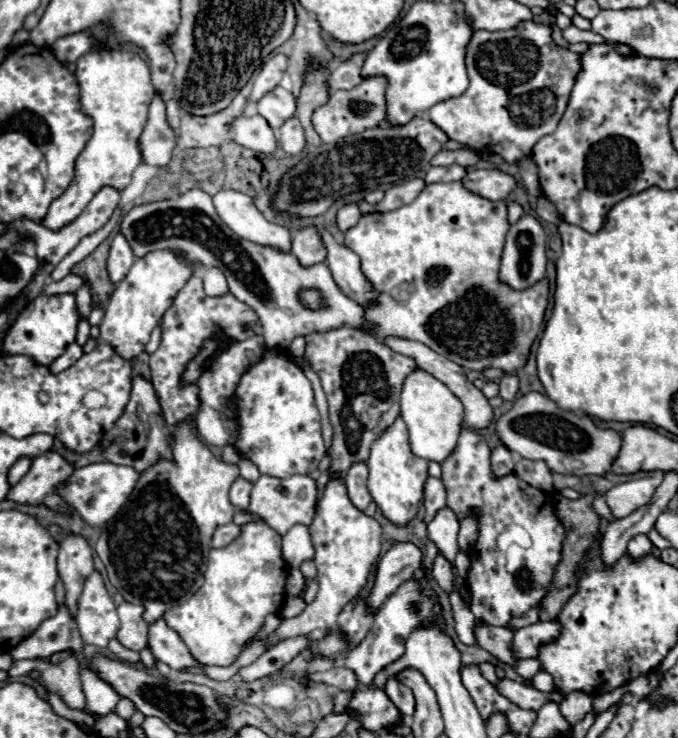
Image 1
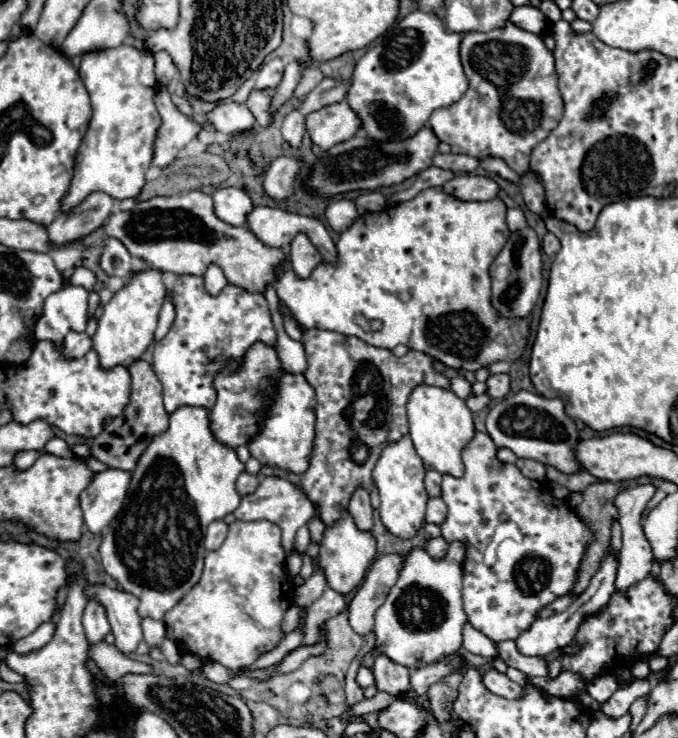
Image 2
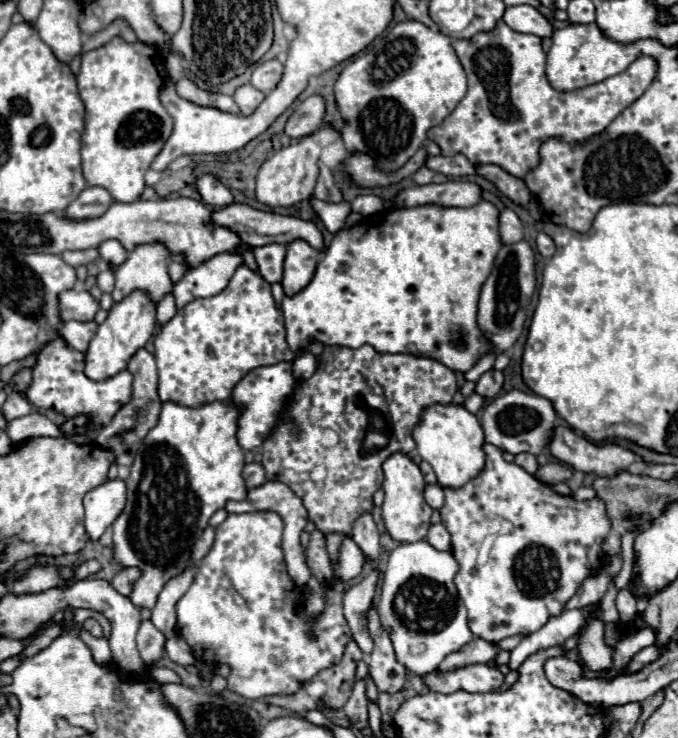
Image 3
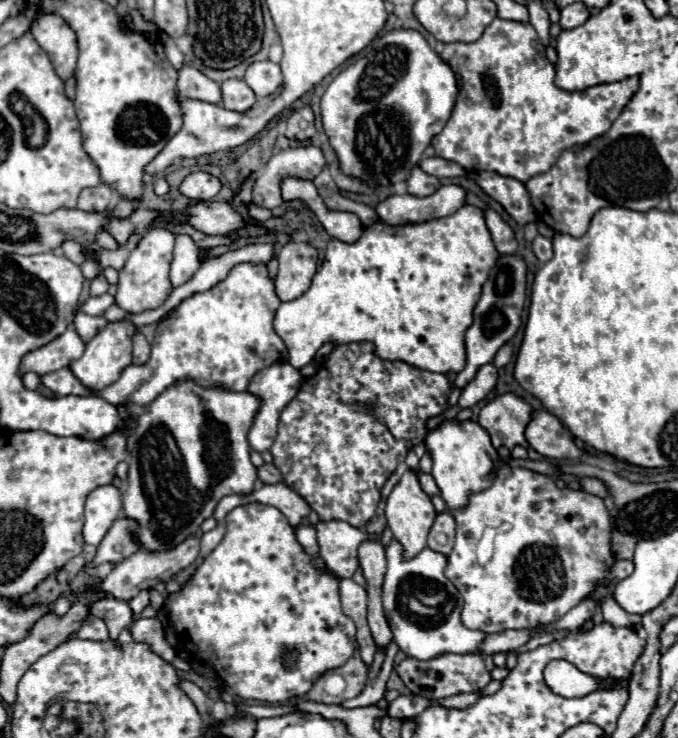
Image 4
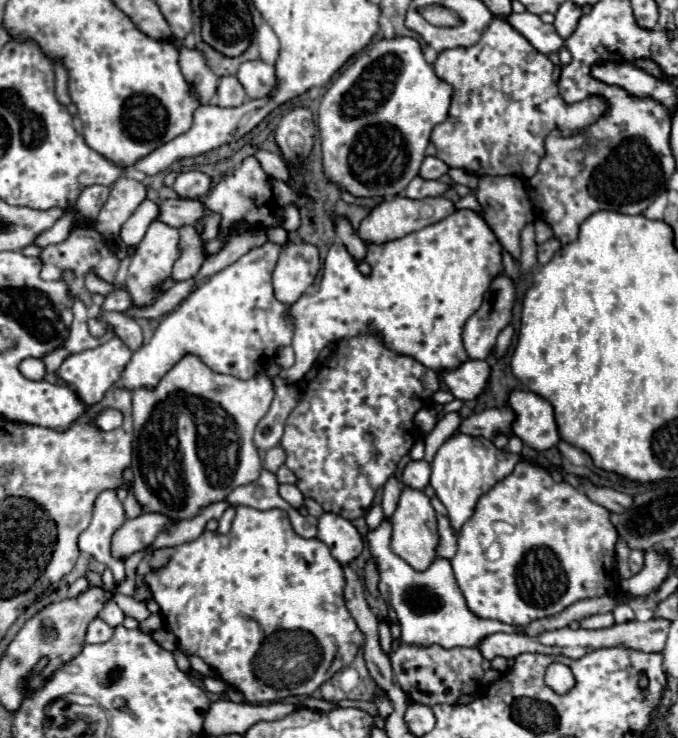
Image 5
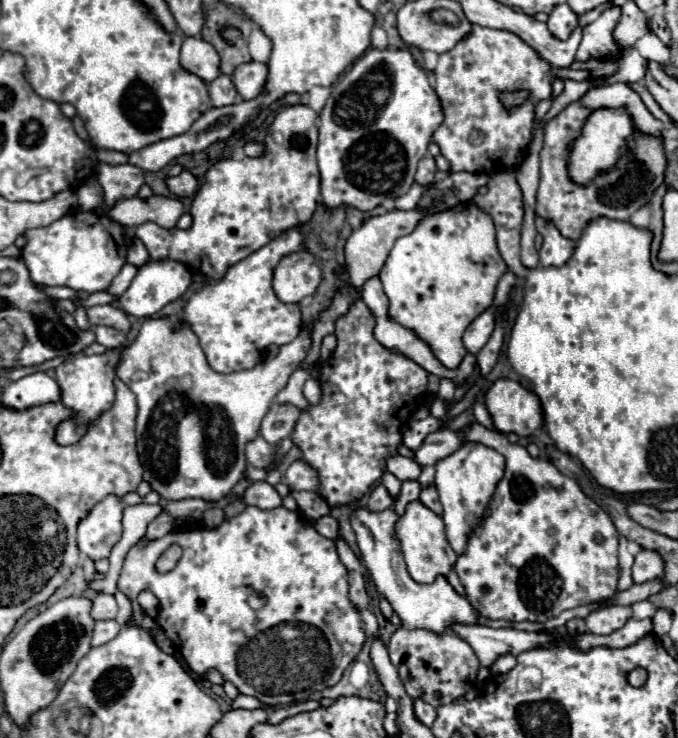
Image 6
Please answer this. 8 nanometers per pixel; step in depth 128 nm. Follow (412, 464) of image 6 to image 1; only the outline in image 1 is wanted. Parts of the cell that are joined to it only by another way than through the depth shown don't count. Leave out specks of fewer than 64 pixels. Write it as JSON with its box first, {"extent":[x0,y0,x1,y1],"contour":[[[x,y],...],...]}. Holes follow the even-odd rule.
{"extent":[428,508,476,646],"contour":[[[442,508],[436,514],[436,518],[428,522],[428,538],[436,544],[438,552],[452,562],[458,554],[458,542],[456,542],[458,530],[460,530],[460,520],[450,508]],[[454,568],[454,578],[456,578],[456,584],[454,584],[454,592],[450,594],[450,602],[452,602],[452,610],[454,610],[454,620],[456,620],[456,634],[458,638],[468,644],[468,646],[474,646],[476,644],[476,638],[474,638],[474,614],[464,606],[462,602],[462,596],[460,596],[460,586],[464,584],[464,580],[458,576],[456,568]]]}

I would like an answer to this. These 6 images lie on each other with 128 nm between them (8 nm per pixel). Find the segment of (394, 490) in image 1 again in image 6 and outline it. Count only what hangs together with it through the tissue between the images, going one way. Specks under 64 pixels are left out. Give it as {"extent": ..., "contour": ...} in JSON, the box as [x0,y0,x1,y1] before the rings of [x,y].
{"extent":[394,500,456,584],"contour":[[[414,500],[414,502],[410,502],[406,506],[404,514],[396,522],[394,536],[400,542],[400,548],[402,548],[406,566],[408,566],[408,572],[410,572],[410,576],[416,582],[430,584],[432,580],[436,580],[436,576],[440,576],[440,574],[448,576],[448,572],[454,568],[456,552],[450,548],[450,544],[446,540],[444,522],[430,508],[426,508],[420,500]]]}

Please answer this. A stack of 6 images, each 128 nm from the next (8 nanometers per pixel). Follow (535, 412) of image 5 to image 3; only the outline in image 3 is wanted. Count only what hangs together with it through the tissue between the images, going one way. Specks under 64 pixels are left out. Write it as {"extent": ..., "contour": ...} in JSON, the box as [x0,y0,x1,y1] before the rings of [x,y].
{"extent":[550,426,642,478],"contour":[[[558,426],[554,440],[550,444],[552,456],[568,464],[574,470],[612,478],[620,472],[626,472],[634,462],[640,462],[642,456],[620,446],[620,444],[594,444],[586,438],[574,434],[566,426]]]}

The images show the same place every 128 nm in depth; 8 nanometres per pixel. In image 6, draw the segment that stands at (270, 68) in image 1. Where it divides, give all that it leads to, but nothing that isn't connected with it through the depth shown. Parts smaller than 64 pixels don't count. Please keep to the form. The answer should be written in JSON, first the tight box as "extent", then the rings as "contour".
{"extent":[232,61,268,100],"contour":[[[250,61],[236,68],[232,82],[244,100],[252,100],[264,90],[266,78],[268,78],[268,66],[262,62]]]}

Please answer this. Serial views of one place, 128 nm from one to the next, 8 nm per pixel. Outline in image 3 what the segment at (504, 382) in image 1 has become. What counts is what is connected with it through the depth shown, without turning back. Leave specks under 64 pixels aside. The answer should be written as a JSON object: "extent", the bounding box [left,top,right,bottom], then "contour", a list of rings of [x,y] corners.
{"extent":[476,370,504,398],"contour":[[[490,370],[476,382],[476,392],[484,398],[496,398],[498,392],[502,390],[502,384],[504,384],[504,374],[498,370]]]}

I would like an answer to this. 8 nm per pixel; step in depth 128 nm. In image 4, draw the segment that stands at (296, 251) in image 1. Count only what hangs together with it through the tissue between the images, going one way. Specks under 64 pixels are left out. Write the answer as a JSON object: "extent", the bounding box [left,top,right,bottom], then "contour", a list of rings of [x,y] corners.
{"extent":[276,242,318,302],"contour":[[[288,242],[278,250],[280,268],[278,268],[278,276],[276,276],[276,294],[282,302],[296,300],[310,288],[312,276],[316,274],[316,262],[318,262],[318,252],[308,242]]]}

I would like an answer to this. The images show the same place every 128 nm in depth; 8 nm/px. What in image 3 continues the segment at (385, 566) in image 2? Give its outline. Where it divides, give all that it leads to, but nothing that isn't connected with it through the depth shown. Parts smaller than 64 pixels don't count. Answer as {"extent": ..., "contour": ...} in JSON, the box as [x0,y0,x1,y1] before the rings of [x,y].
{"extent":[344,570,380,654],"contour":[[[372,570],[360,584],[352,586],[344,594],[344,616],[348,620],[348,626],[352,630],[352,638],[362,648],[364,654],[372,652],[372,638],[368,634],[368,610],[372,606],[372,600],[376,596],[380,580],[380,570]]]}

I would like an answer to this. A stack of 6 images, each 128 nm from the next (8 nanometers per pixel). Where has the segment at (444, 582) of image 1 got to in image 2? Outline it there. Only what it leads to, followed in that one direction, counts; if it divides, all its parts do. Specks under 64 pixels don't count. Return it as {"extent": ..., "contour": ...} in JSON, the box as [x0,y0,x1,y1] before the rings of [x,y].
{"extent":[426,536,448,560],"contour":[[[440,536],[440,538],[432,538],[428,540],[428,548],[426,552],[434,558],[434,560],[442,560],[446,556],[446,550],[448,550],[448,542]]]}

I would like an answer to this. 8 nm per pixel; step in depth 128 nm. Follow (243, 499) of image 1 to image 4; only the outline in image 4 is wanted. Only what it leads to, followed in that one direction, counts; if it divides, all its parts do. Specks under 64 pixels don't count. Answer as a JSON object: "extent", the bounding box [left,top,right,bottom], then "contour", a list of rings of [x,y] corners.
{"extent":[258,464,280,484],"contour":[[[262,464],[258,468],[258,482],[260,484],[278,484],[280,472],[276,472],[276,468],[272,468],[272,464]]]}

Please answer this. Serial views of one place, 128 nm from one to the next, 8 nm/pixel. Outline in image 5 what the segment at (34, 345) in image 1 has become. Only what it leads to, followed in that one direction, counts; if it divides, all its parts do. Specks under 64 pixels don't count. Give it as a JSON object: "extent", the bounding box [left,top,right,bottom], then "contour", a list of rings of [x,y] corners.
{"extent":[100,288,132,312],"contour":[[[124,288],[112,290],[110,294],[106,294],[104,304],[100,306],[102,312],[114,312],[114,310],[116,312],[122,312],[126,308],[132,308],[132,302],[130,302],[130,296],[128,296],[128,292]]]}

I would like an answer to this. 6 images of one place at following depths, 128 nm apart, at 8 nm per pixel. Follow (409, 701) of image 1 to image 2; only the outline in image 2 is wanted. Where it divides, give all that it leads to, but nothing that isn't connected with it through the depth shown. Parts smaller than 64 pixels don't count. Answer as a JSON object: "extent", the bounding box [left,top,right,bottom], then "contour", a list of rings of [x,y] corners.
{"extent":[372,656,410,698],"contour":[[[378,656],[372,672],[374,672],[374,678],[376,678],[378,690],[394,694],[398,698],[408,694],[408,690],[410,690],[410,670],[406,666],[392,664],[392,660],[388,660],[386,656]]]}

